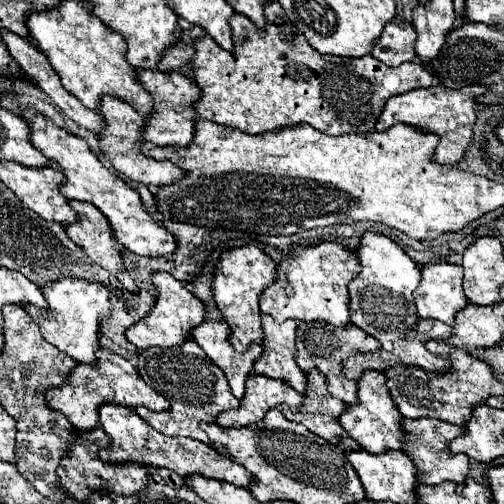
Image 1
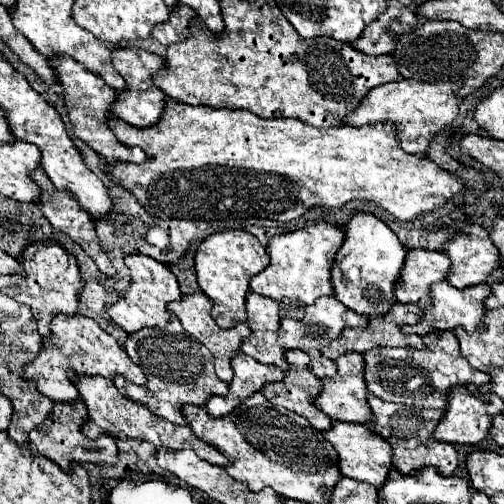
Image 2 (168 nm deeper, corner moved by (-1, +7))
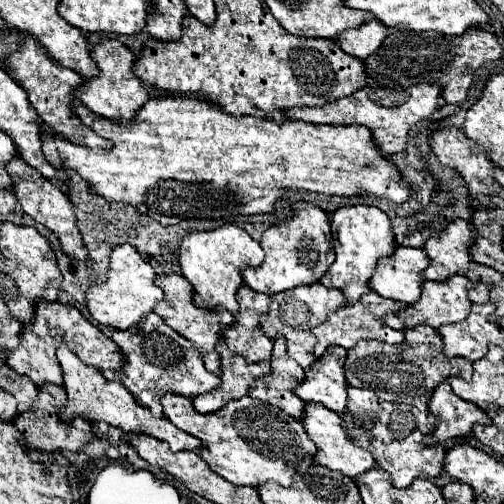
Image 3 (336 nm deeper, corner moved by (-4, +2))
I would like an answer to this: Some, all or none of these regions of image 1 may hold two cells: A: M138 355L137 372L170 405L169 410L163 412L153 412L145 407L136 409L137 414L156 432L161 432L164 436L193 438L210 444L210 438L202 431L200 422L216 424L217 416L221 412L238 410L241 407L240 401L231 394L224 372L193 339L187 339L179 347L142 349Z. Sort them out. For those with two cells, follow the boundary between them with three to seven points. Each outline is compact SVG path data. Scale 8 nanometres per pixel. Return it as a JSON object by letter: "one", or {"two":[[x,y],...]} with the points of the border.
{"A":"one"}

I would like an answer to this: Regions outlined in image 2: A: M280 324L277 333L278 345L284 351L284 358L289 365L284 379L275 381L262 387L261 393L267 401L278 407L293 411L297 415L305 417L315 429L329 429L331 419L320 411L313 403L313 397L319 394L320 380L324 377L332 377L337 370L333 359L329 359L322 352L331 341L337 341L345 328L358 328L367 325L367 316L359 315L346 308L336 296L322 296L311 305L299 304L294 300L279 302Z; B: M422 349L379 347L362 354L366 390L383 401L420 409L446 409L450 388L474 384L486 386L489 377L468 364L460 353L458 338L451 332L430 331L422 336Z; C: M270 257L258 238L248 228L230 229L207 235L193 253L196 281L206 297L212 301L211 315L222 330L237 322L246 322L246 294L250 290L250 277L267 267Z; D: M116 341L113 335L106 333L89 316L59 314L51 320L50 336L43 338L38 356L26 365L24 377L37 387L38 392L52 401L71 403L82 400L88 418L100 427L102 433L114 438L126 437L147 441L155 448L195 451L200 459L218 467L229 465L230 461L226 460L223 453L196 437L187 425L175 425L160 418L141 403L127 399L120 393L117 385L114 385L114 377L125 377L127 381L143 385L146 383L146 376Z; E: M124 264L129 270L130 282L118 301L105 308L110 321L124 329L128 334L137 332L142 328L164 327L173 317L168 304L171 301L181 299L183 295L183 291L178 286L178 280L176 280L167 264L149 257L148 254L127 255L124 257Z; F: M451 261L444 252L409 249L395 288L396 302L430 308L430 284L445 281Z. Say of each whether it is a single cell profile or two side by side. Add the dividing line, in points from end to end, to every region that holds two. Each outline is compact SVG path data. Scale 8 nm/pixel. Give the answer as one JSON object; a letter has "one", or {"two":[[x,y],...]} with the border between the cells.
{"A":{"two":[[285,350],[290,348],[301,350],[308,358],[306,363],[308,368],[321,379]]},"B":"one","C":"one","D":{"two":[[112,379],[106,376],[77,373],[71,368],[66,375],[80,398]]},"E":"one","F":"one"}

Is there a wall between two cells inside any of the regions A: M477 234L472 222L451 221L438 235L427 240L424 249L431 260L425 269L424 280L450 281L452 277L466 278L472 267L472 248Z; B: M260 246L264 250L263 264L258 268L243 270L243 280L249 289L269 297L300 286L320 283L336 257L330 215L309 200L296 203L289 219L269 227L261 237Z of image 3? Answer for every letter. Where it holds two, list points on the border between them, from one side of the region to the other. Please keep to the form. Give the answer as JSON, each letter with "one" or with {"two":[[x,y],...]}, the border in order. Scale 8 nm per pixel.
{"A":"one","B":"one"}

